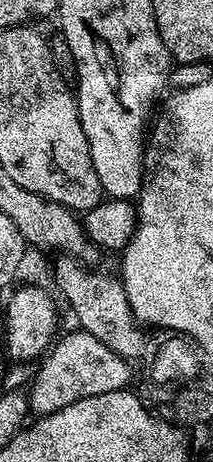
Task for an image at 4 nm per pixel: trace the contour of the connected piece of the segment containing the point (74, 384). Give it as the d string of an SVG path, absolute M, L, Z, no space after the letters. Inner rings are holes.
M82 330L60 335L50 350L38 361L35 381L29 387L31 410L36 417L48 416L65 406L73 406L81 398L94 392L106 392L123 384L127 368L119 362L119 356L105 346L93 334Z

